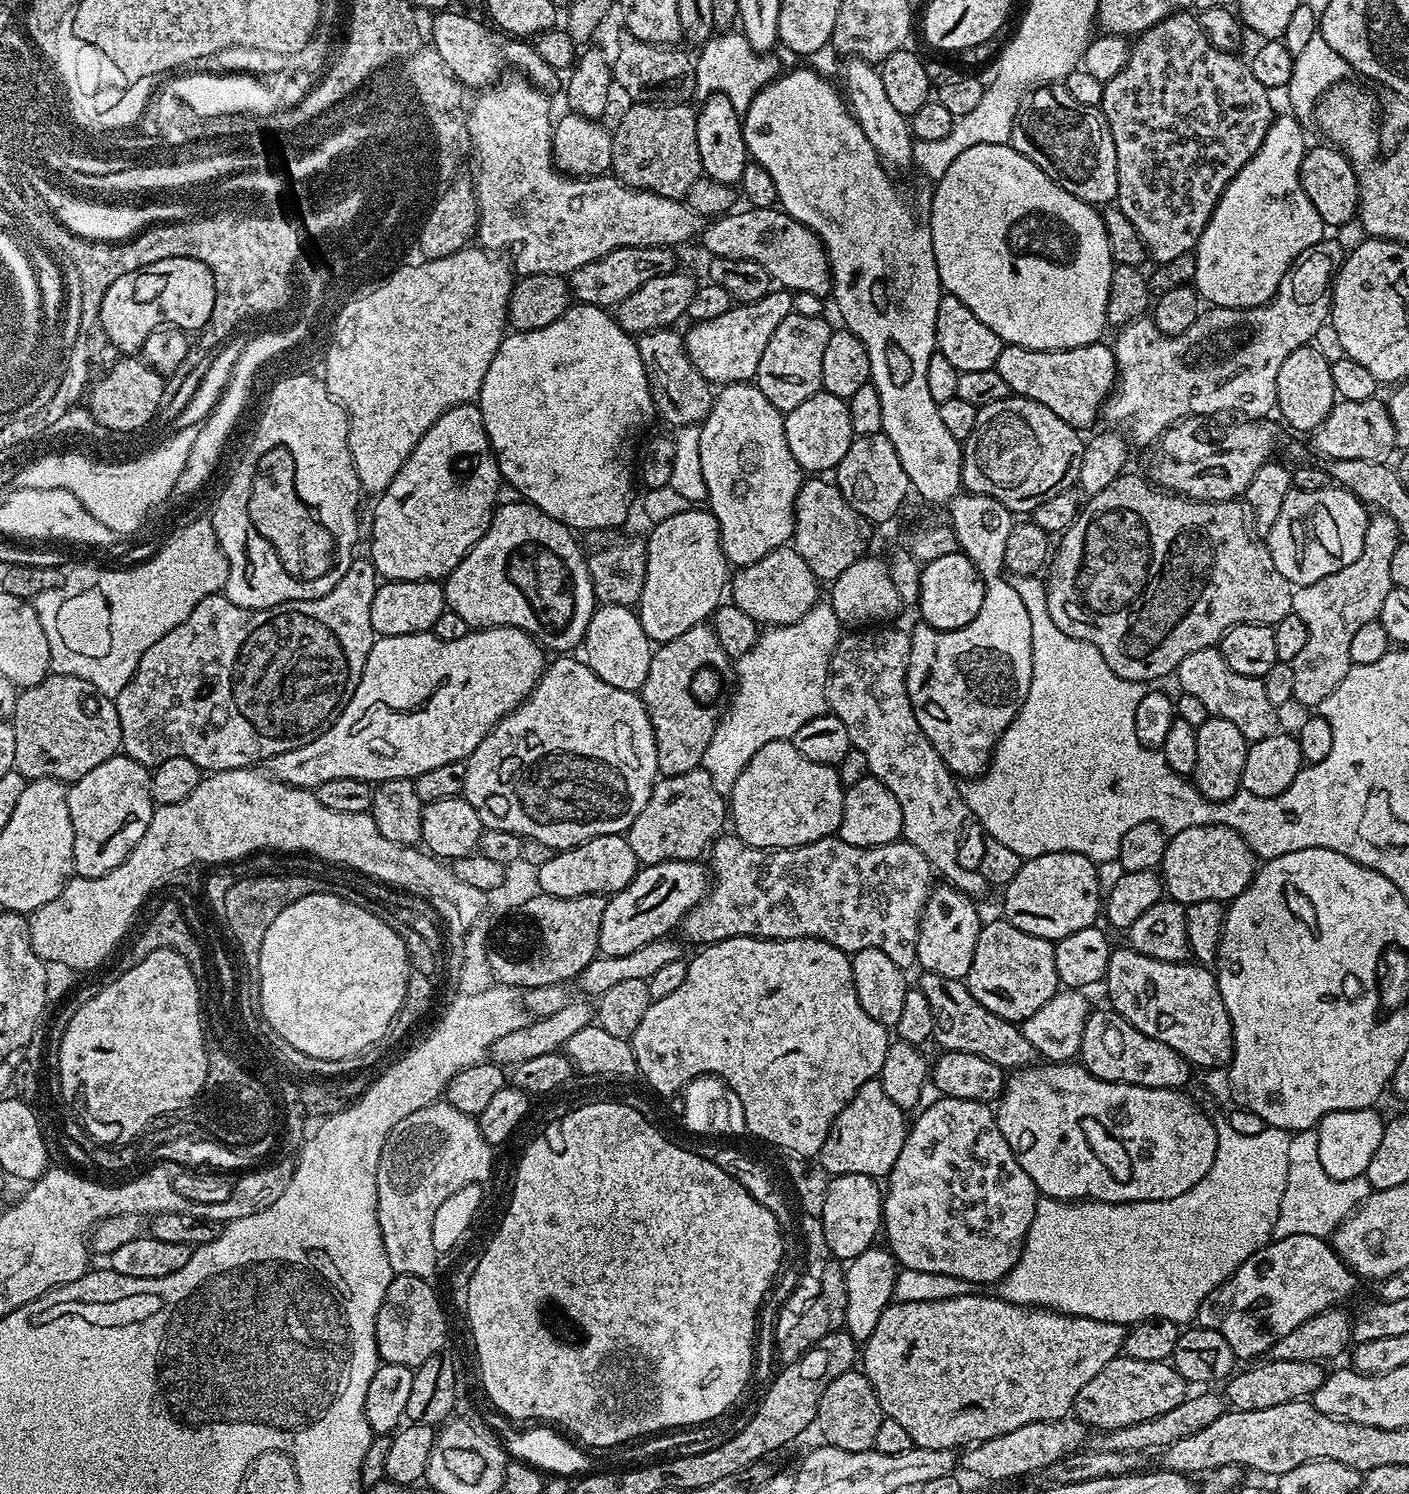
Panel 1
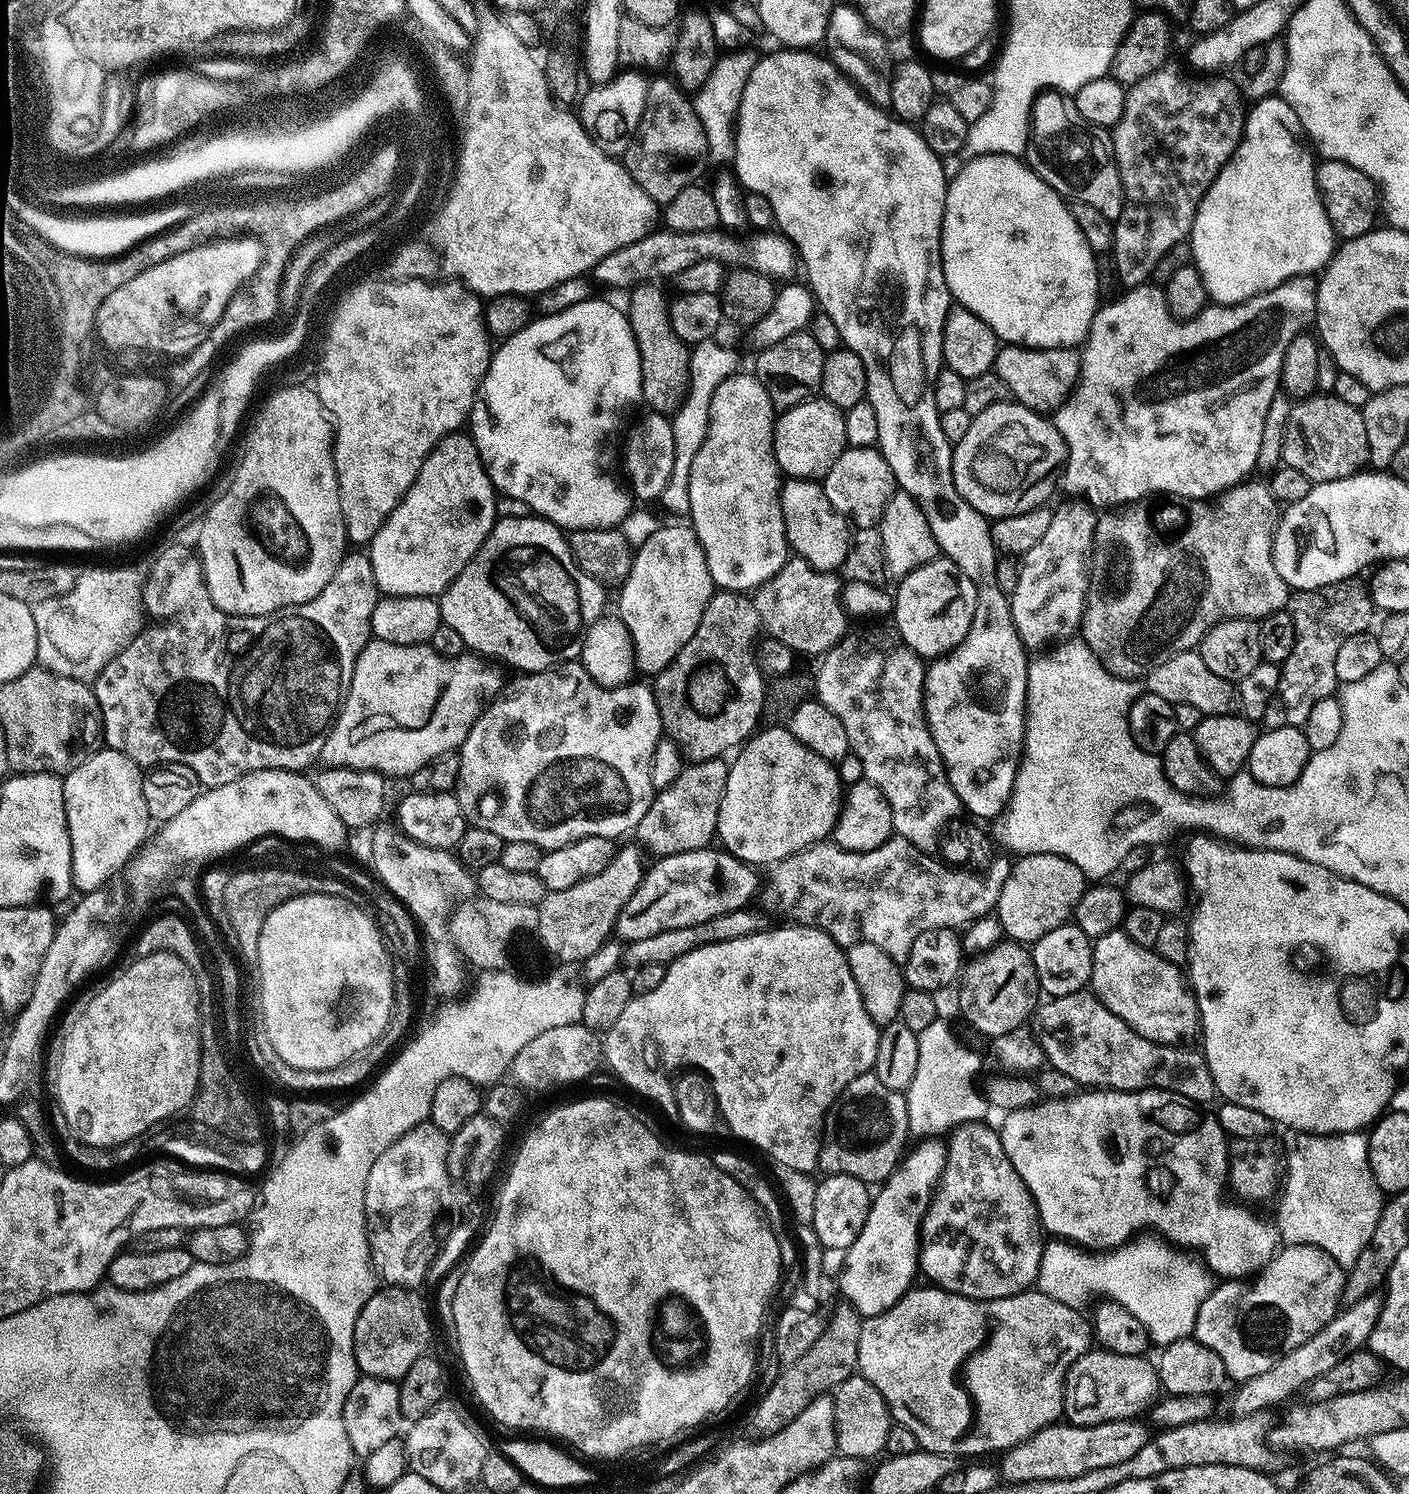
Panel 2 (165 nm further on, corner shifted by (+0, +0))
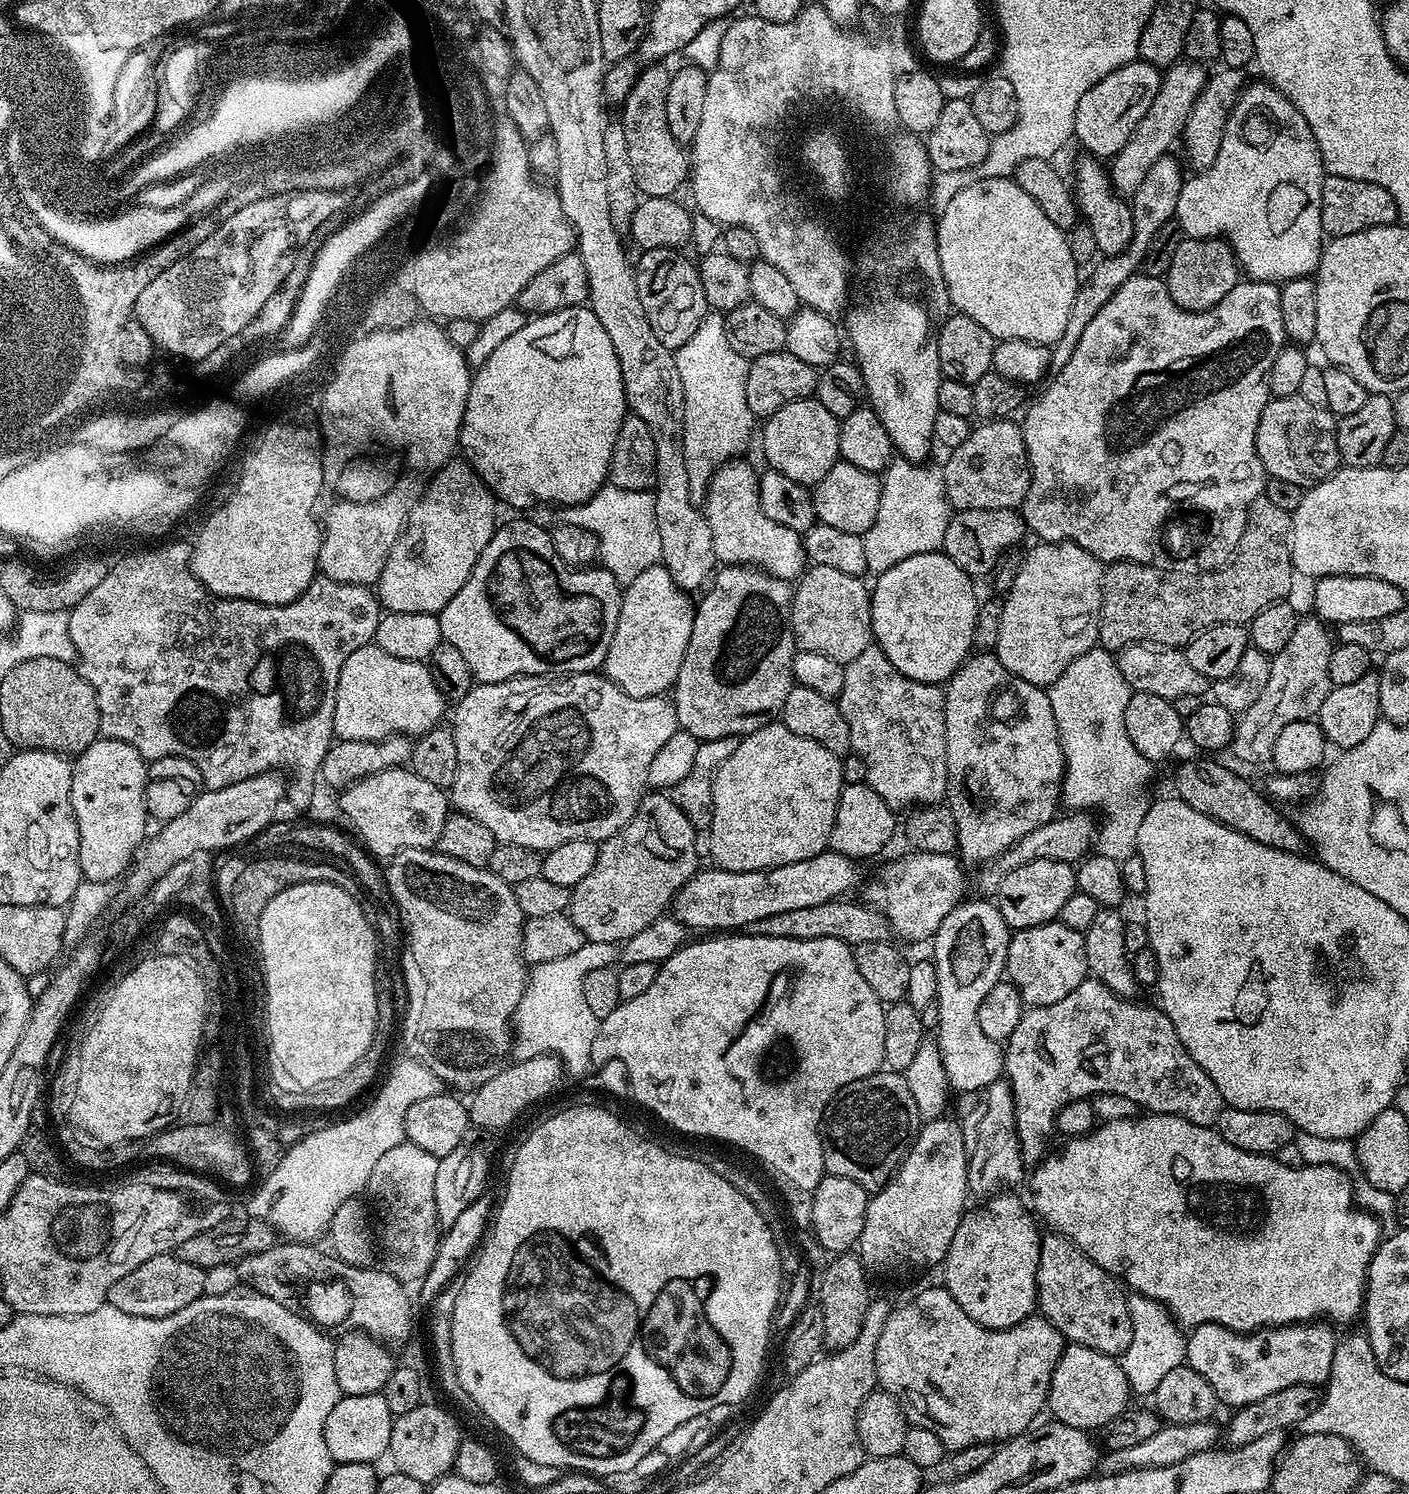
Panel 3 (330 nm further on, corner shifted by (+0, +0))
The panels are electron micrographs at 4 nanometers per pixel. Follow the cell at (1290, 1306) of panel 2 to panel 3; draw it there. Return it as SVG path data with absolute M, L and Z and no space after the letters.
M1316 1322L1309 1323L1307 1326L1285 1326L1283 1328L1269 1328L1267 1330L1257 1330L1251 1334L1243 1332L1232 1332L1228 1328L1224 1328L1221 1324L1199 1324L1197 1328L1191 1329L1186 1336L1186 1363L1188 1367L1198 1370L1198 1374L1202 1374L1202 1378L1206 1378L1206 1382L1210 1382L1210 1386L1214 1390L1217 1401L1221 1405L1229 1404L1229 1409L1235 1410L1244 1408L1250 1402L1258 1402L1258 1398L1266 1398L1266 1394L1275 1394L1278 1390L1286 1390L1288 1386L1295 1384L1310 1384L1313 1386L1323 1386L1328 1383L1328 1375L1330 1374L1330 1366L1334 1362L1334 1350L1336 1349L1337 1333L1331 1332L1333 1329L1319 1328L1321 1325Z

